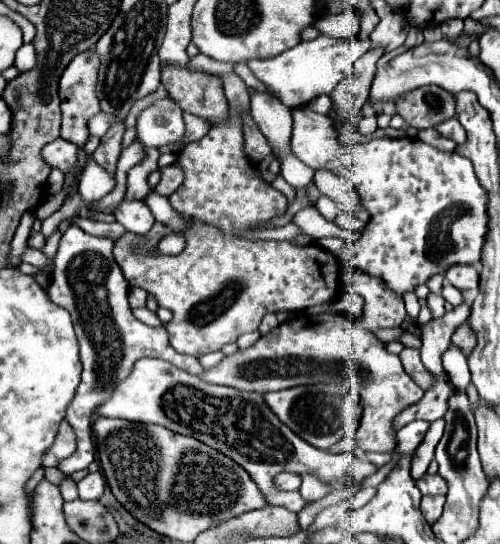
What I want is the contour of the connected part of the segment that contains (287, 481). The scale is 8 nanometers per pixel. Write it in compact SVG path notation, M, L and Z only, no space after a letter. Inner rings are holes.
M281 472L273 478L273 484L277 490L299 490L301 476L293 474L293 472Z

